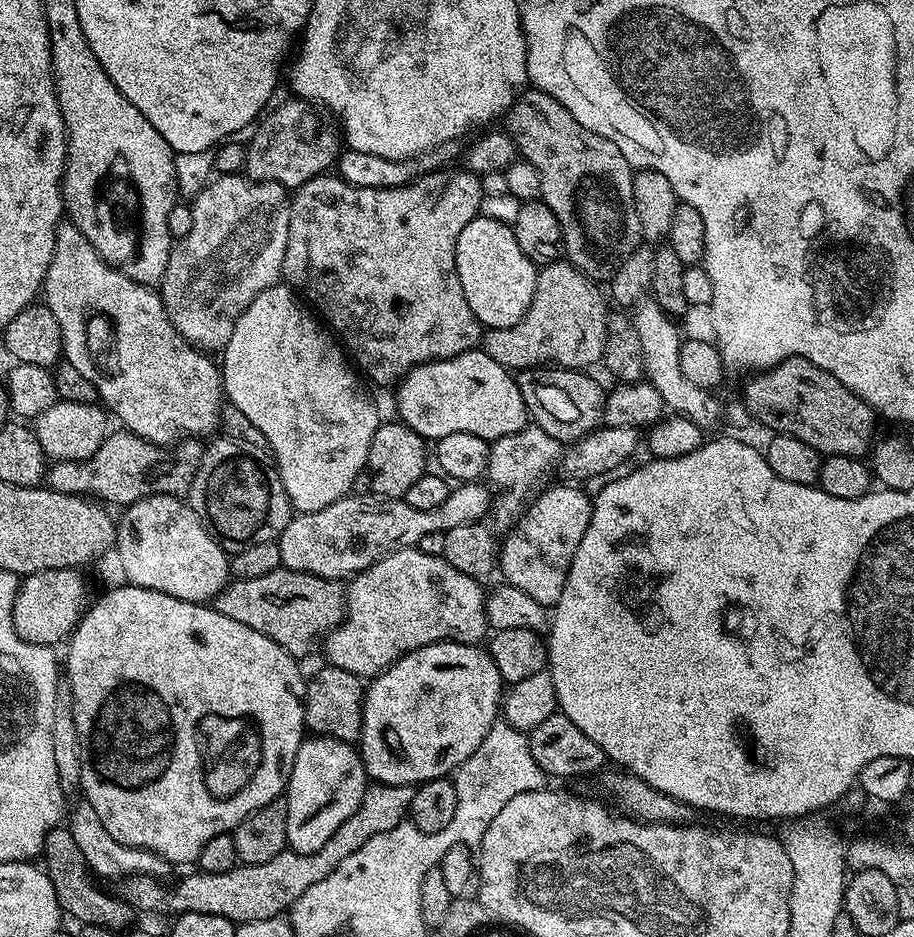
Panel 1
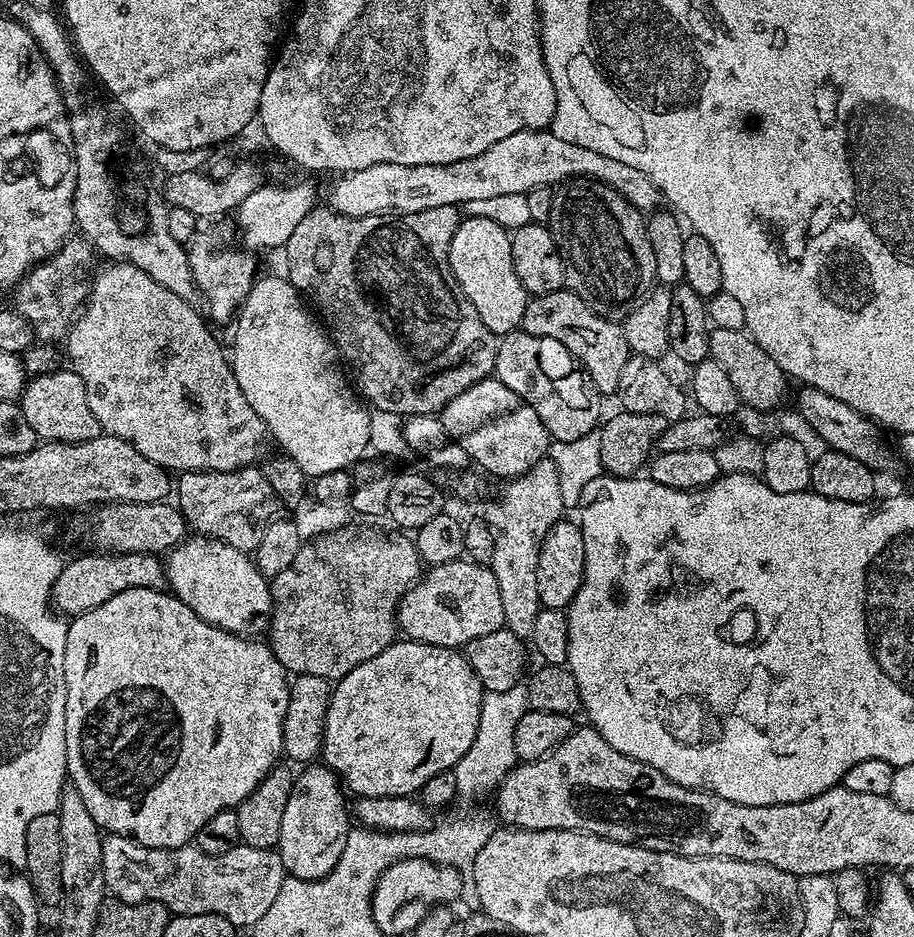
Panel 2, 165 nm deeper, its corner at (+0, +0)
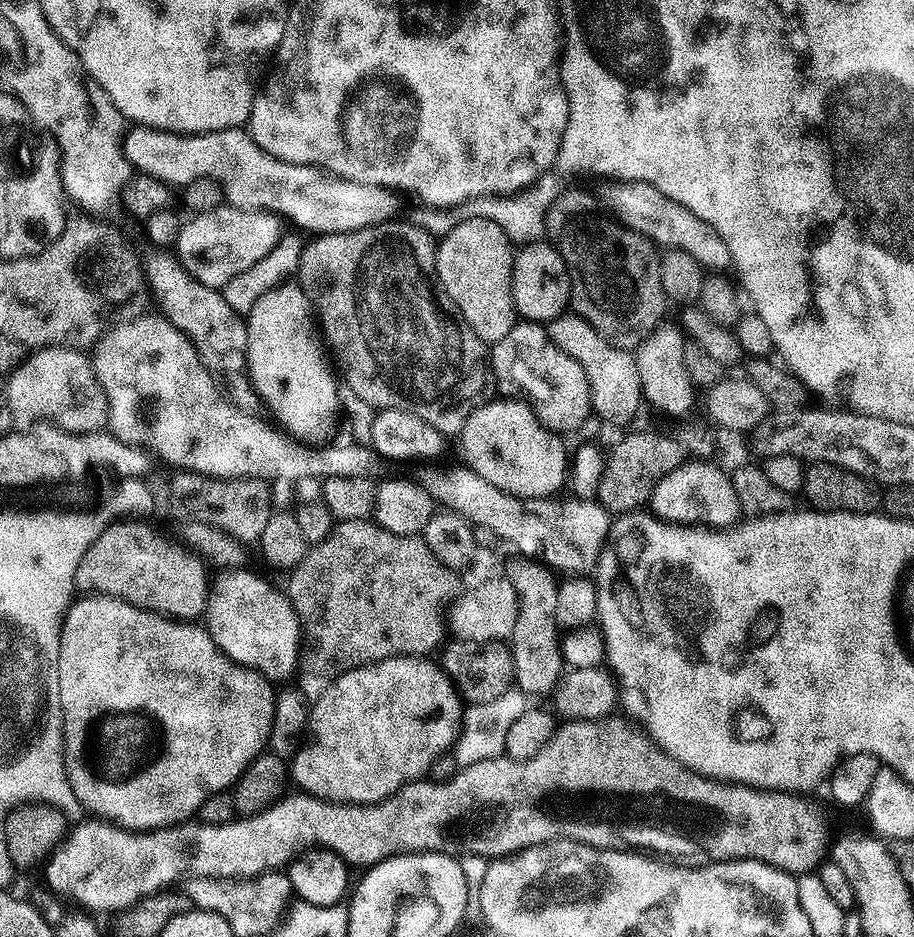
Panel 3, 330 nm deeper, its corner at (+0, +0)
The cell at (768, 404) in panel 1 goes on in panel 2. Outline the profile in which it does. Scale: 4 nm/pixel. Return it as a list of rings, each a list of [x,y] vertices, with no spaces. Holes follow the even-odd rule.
[[[713,327],[710,334],[710,346],[708,354],[711,359],[726,370],[734,390],[738,390],[741,405],[757,408],[760,412],[768,412],[771,408],[776,408],[784,400],[784,395],[788,392],[789,377],[785,376],[782,366],[758,342],[753,336],[748,335],[747,331],[722,330]]]

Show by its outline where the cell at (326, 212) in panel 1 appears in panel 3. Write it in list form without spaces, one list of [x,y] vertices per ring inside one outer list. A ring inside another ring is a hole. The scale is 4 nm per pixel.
[[[392,218],[387,222],[372,224],[369,228],[359,228],[353,232],[329,232],[313,240],[316,241],[312,244],[307,243],[303,255],[300,256],[298,283],[307,294],[318,317],[318,328],[322,333],[323,343],[330,349],[334,360],[336,355],[336,360],[344,371],[343,383],[348,384],[353,394],[368,402],[372,409],[406,408],[409,412],[418,414],[418,418],[426,418],[426,422],[430,422],[434,430],[444,433],[445,437],[455,437],[464,429],[474,409],[485,403],[484,391],[487,390],[488,384],[490,388],[490,356],[484,341],[476,337],[474,330],[470,330],[452,299],[441,289],[440,280],[436,276],[437,241],[430,234],[426,234],[426,230],[410,226],[400,218]]]

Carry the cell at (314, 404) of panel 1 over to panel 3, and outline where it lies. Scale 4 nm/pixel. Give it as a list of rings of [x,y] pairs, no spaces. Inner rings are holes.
[[[285,282],[262,294],[262,298],[258,298],[246,314],[246,323],[248,373],[255,393],[260,394],[276,411],[277,418],[281,420],[279,423],[289,433],[296,436],[330,435],[341,407],[338,380],[328,369],[329,357],[318,335],[314,309],[303,288],[299,283]]]

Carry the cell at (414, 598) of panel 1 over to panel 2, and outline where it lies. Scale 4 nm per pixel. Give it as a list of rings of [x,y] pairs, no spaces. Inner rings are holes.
[[[467,558],[431,565],[412,585],[412,589],[400,599],[396,622],[399,631],[409,640],[443,648],[463,649],[474,638],[482,638],[482,634],[494,634],[494,630],[504,627],[502,593],[498,591],[498,578],[494,578],[491,567],[473,564]]]

